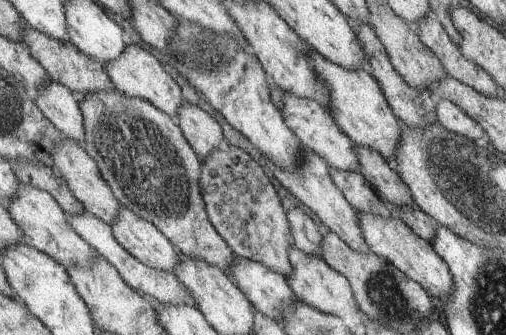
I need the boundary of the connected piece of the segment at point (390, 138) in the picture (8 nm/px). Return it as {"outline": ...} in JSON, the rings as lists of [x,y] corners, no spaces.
{"outline":[[[310,48],[309,61],[331,92],[329,108],[337,125],[353,140],[356,146],[372,147],[393,162],[395,150],[401,137],[401,126],[378,79],[367,65],[353,69],[336,64]]]}

